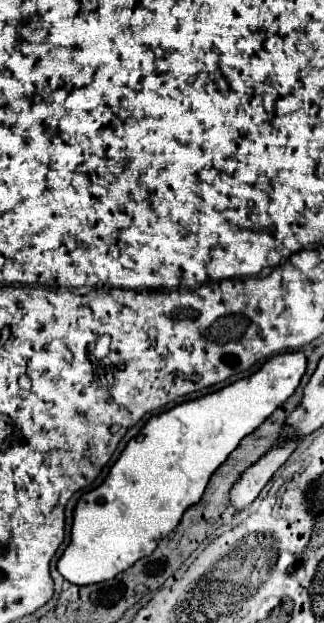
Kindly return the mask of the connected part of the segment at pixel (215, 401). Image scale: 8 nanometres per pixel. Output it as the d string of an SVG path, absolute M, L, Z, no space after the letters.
M285 352L269 358L255 374L241 378L217 392L201 396L197 400L183 402L159 416L153 416L143 430L127 444L119 460L111 466L111 476L105 482L83 494L73 512L71 544L57 562L59 574L77 586L97 584L111 580L119 572L133 566L139 558L149 556L161 538L165 538L181 520L185 508L197 504L211 478L211 474L227 460L227 456L239 446L239 442L263 424L267 416L275 412L299 386L301 376L307 370L307 358L303 352Z

